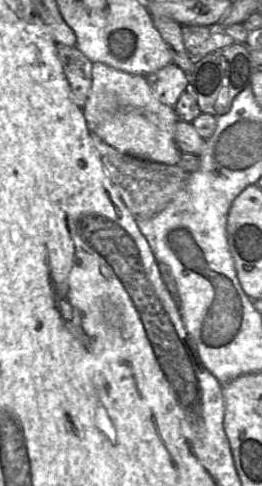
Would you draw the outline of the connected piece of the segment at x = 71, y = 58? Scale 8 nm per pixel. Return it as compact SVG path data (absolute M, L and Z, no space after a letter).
M56 44L58 58L77 104L83 108L92 84L91 62L77 46Z

